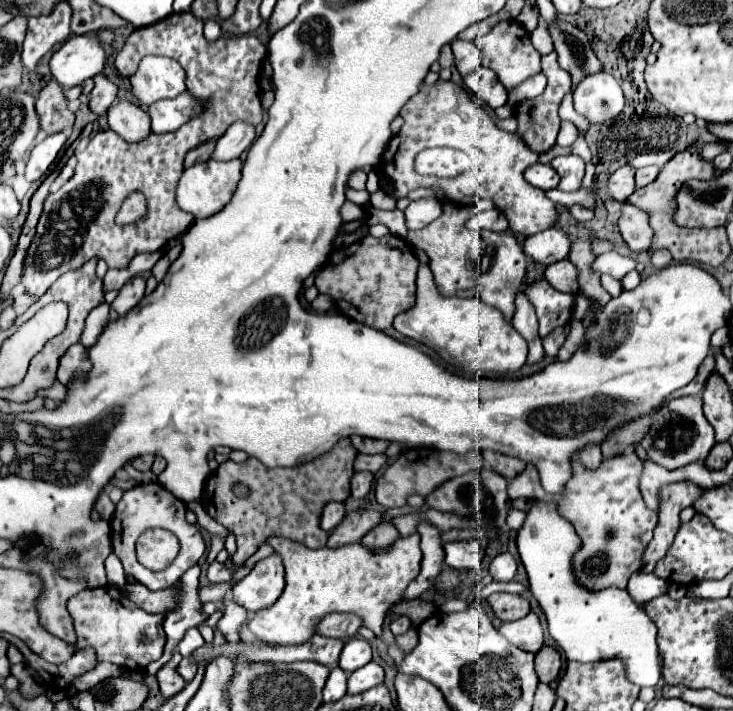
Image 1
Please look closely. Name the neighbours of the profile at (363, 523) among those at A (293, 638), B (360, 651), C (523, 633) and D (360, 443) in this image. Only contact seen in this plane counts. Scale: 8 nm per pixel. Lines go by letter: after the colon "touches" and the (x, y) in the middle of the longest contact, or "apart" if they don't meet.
A: touches (343, 544)
B: apart
C: apart
D: apart

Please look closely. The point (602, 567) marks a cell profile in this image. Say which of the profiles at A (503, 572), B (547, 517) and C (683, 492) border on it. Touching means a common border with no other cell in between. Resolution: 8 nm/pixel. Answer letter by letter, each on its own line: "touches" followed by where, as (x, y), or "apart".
A: apart
B: touches (575, 551)
C: touches (650, 540)

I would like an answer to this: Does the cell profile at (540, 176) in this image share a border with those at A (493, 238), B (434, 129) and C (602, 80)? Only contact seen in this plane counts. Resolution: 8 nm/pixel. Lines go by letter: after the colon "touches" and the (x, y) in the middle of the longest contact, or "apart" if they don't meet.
A: apart
B: touches (529, 182)
C: apart

